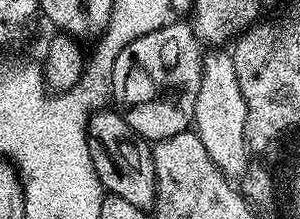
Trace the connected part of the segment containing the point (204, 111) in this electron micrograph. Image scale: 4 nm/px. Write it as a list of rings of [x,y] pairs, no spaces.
[[[213,48],[208,51],[201,69],[199,100],[195,100],[193,126],[207,148],[207,156],[216,164],[226,178],[237,180],[249,168],[249,147],[245,144],[245,125],[247,124],[247,106],[243,92],[239,88],[239,76],[235,76],[235,64],[232,53],[225,48]]]

